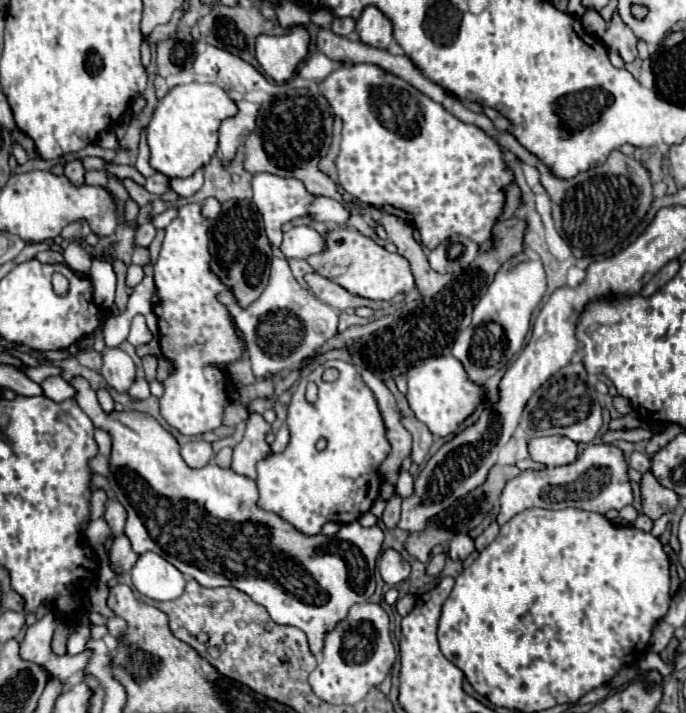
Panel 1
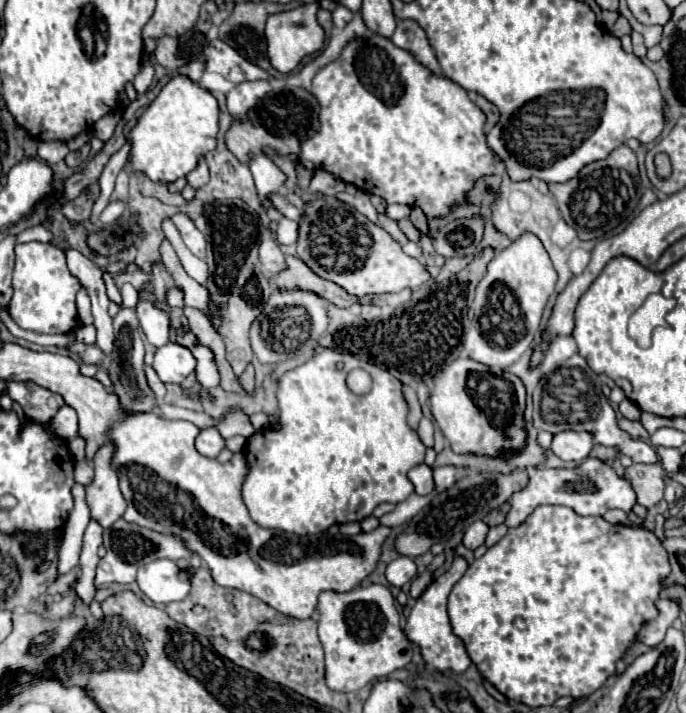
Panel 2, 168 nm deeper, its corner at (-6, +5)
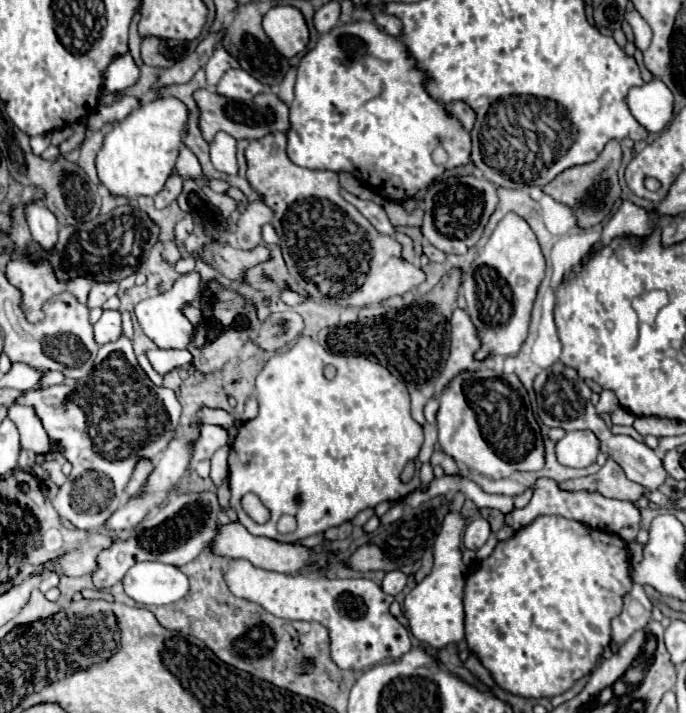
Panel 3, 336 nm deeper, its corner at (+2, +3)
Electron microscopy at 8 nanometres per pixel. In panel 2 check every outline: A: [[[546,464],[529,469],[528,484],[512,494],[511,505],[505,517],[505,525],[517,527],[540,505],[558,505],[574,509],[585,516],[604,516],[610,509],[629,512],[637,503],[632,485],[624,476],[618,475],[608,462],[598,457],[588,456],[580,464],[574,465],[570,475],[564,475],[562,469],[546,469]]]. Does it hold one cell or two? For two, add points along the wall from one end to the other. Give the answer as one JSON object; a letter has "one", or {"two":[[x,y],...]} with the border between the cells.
{"A":"one"}

